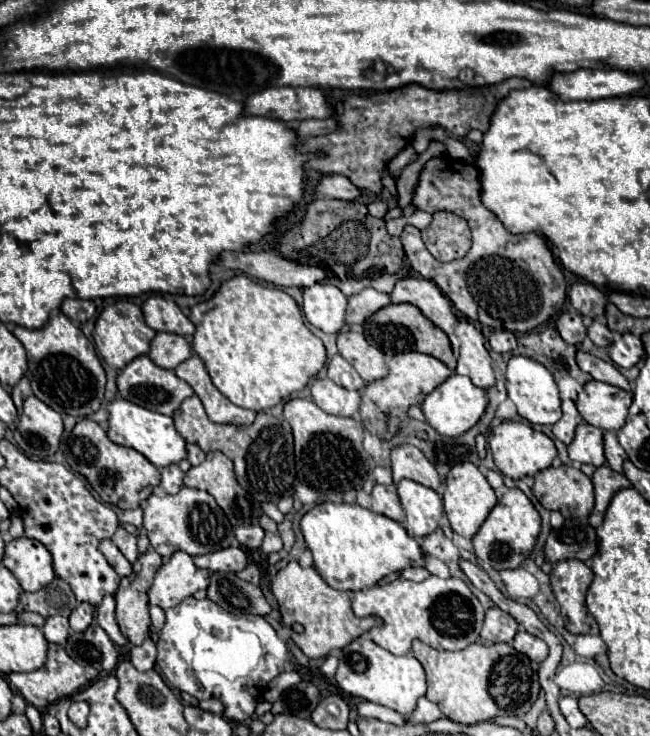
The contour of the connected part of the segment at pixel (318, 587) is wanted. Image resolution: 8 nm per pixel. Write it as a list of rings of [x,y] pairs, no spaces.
[[[291,560],[277,572],[271,592],[279,602],[283,624],[291,630],[291,640],[309,658],[325,658],[331,650],[343,648],[371,626],[371,620],[363,620],[353,614],[347,592],[331,588],[315,568],[303,568],[297,560]]]

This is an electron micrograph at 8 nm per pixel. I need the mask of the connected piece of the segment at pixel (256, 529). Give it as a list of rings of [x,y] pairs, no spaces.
[[[247,526],[247,528],[237,528],[235,530],[235,536],[241,542],[241,546],[255,550],[255,548],[261,546],[265,532],[263,532],[261,526]]]

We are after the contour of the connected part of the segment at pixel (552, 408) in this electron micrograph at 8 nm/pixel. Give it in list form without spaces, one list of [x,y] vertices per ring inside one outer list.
[[[513,356],[507,364],[507,394],[509,398],[515,402],[519,416],[523,416],[525,420],[529,420],[531,424],[555,424],[561,416],[561,402],[559,402],[559,392],[557,392],[557,384],[551,376],[551,372],[525,356]]]

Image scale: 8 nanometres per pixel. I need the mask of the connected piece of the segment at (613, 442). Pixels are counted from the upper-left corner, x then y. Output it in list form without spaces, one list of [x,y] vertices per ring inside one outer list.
[[[603,432],[603,444],[605,444],[605,458],[607,466],[615,472],[623,472],[623,460],[627,458],[625,450],[621,448],[617,436],[613,432]]]

